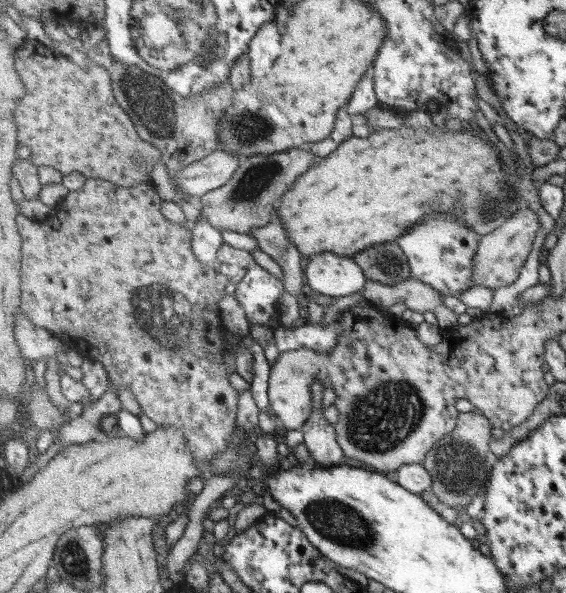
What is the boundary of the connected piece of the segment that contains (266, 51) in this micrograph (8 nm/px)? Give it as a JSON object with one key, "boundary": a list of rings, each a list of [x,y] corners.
{"boundary":[[[273,20],[265,24],[251,41],[249,52],[251,52],[251,66],[255,74],[259,76],[269,74],[275,60],[279,58],[277,54],[281,54],[281,36],[279,24],[277,20]]]}

